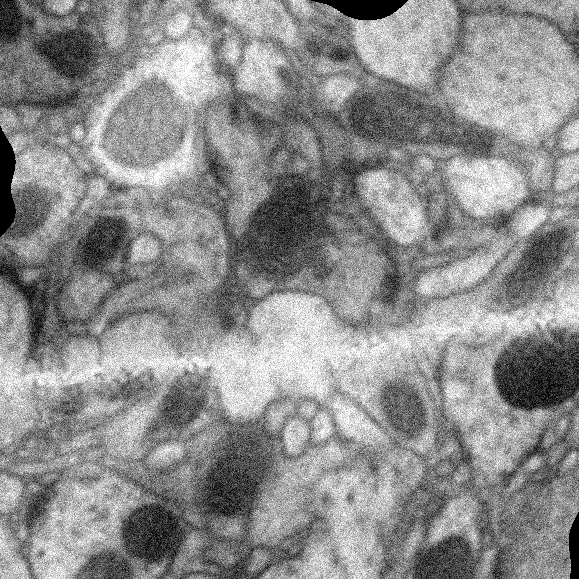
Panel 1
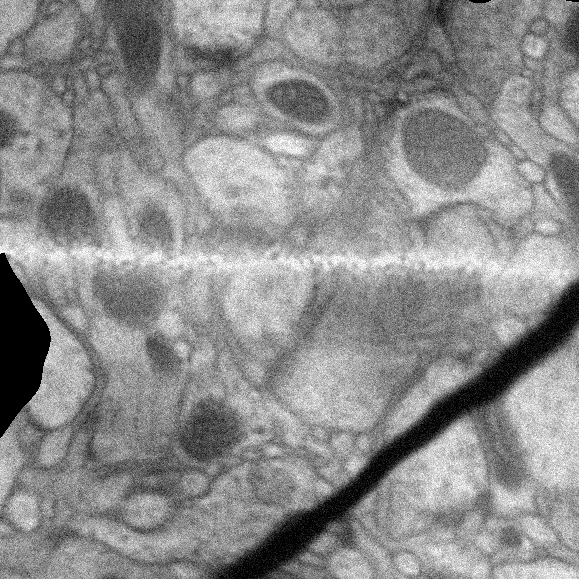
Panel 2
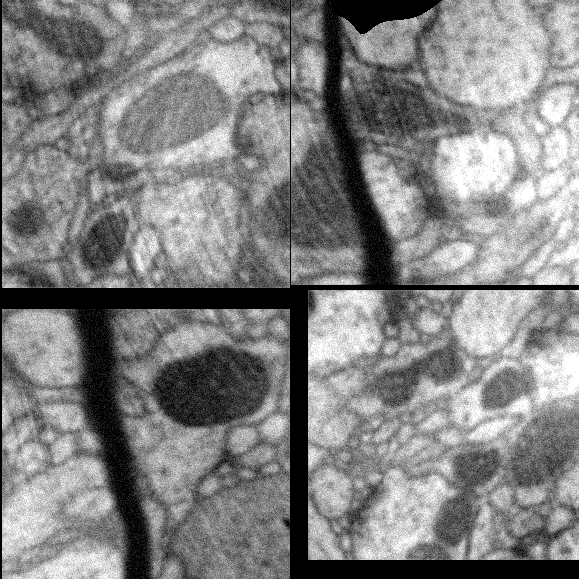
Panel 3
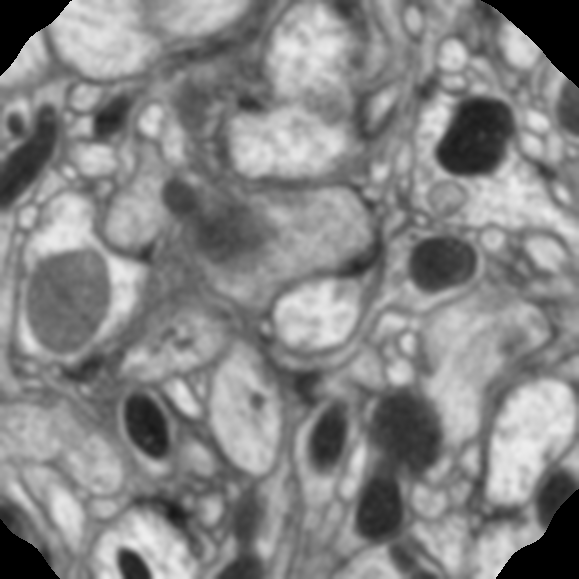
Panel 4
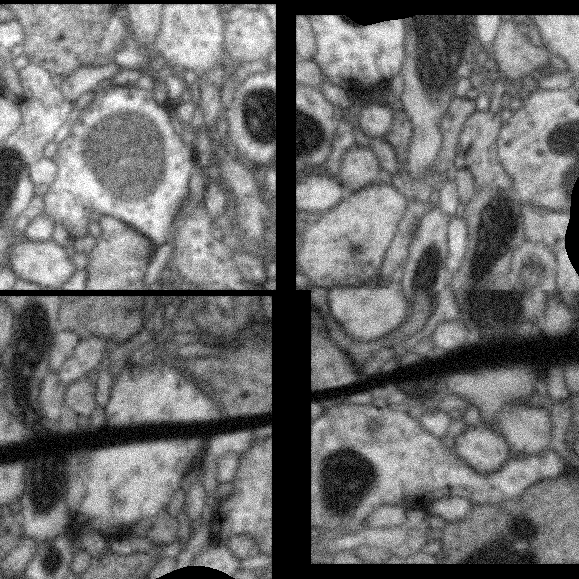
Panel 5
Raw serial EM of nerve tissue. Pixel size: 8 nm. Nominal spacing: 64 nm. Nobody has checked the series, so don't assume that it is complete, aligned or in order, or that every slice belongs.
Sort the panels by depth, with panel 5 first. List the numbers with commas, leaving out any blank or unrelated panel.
5, 2, 4, 3, 1

